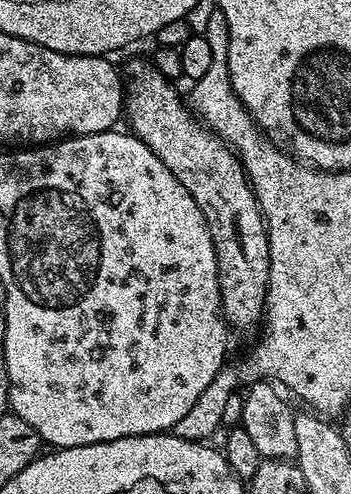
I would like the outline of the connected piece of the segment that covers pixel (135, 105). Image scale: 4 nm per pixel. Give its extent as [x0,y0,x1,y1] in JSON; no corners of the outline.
[122,60,270,330]

